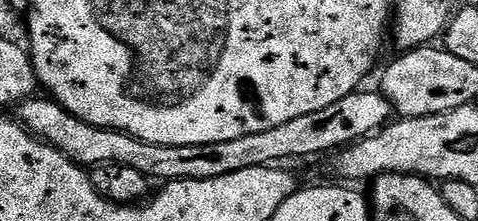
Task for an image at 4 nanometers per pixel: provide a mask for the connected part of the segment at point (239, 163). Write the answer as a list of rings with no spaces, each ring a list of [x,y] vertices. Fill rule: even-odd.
[[[363,92],[345,95],[345,99],[337,99],[337,103],[332,103],[330,107],[321,107],[321,111],[313,111],[313,115],[301,115],[301,119],[289,119],[289,123],[281,123],[281,127],[273,127],[270,131],[257,131],[257,135],[245,135],[241,139],[208,145],[158,145],[116,129],[93,127],[77,119],[77,115],[47,95],[36,95],[24,101],[18,106],[17,117],[27,132],[61,151],[61,155],[68,157],[77,166],[120,165],[137,171],[152,182],[166,183],[189,179],[221,179],[221,175],[233,175],[233,171],[246,171],[249,167],[262,165],[275,167],[294,157],[330,154],[354,145],[378,133],[393,117],[391,104],[382,92]]]

